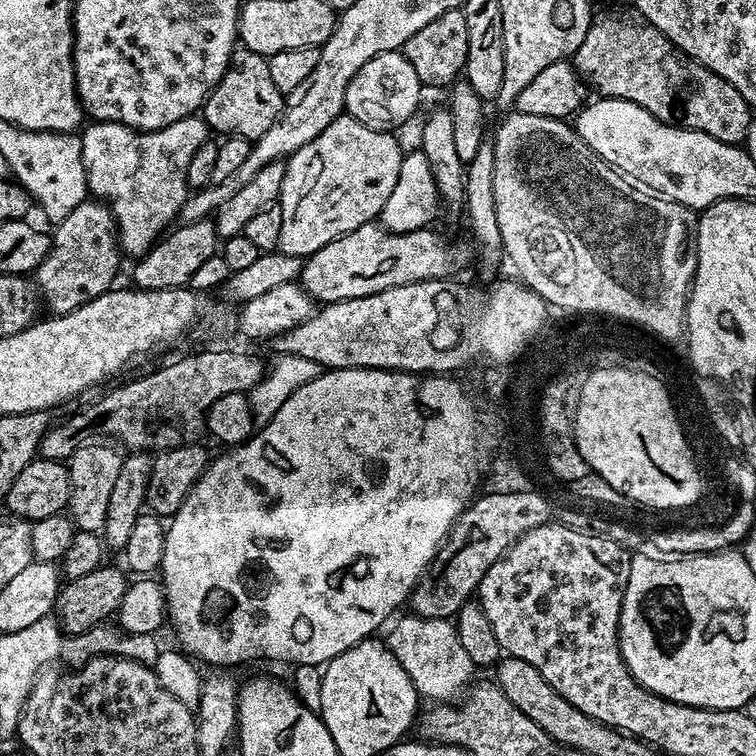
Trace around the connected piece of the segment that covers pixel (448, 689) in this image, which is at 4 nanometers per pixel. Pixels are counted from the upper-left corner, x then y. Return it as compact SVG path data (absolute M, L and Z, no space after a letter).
M407 615L393 626L392 633L386 637L389 650L394 658L398 658L402 670L410 674L410 682L414 682L417 693L423 699L425 696L432 700L428 702L455 701L455 696L459 697L473 683L472 672L474 673L470 654L466 654L462 642L458 642L455 623L452 620Z

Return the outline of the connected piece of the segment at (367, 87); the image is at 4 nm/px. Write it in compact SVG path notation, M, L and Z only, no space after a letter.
M403 51L383 52L370 58L370 62L350 78L346 86L344 112L374 130L392 132L415 114L420 104L420 91L422 85L418 74L414 74L414 66L410 66Z

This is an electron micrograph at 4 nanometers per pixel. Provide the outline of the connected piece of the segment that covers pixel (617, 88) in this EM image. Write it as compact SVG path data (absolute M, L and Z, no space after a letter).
M631 6L593 15L586 38L582 38L582 46L576 51L574 67L581 81L600 88L601 97L629 100L650 110L662 122L705 132L710 138L718 138L718 142L743 145L748 139L754 112L746 98L726 78L674 47Z

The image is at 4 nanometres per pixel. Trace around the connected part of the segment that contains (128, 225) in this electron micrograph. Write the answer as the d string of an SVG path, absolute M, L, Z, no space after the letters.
M193 114L165 128L139 132L125 124L101 120L89 123L79 137L88 191L112 211L121 253L131 258L144 256L169 227L167 224L179 217L182 206L188 201L186 169L198 146L209 143L208 123Z

